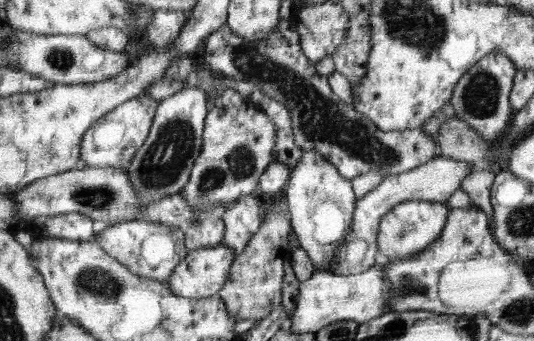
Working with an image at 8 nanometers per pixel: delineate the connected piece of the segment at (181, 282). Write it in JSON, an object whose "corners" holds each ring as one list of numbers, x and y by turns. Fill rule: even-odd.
{"corners":[[225,243,209,249,188,250,187,258,167,283,177,297,213,297,223,290,235,261,235,250]]}

